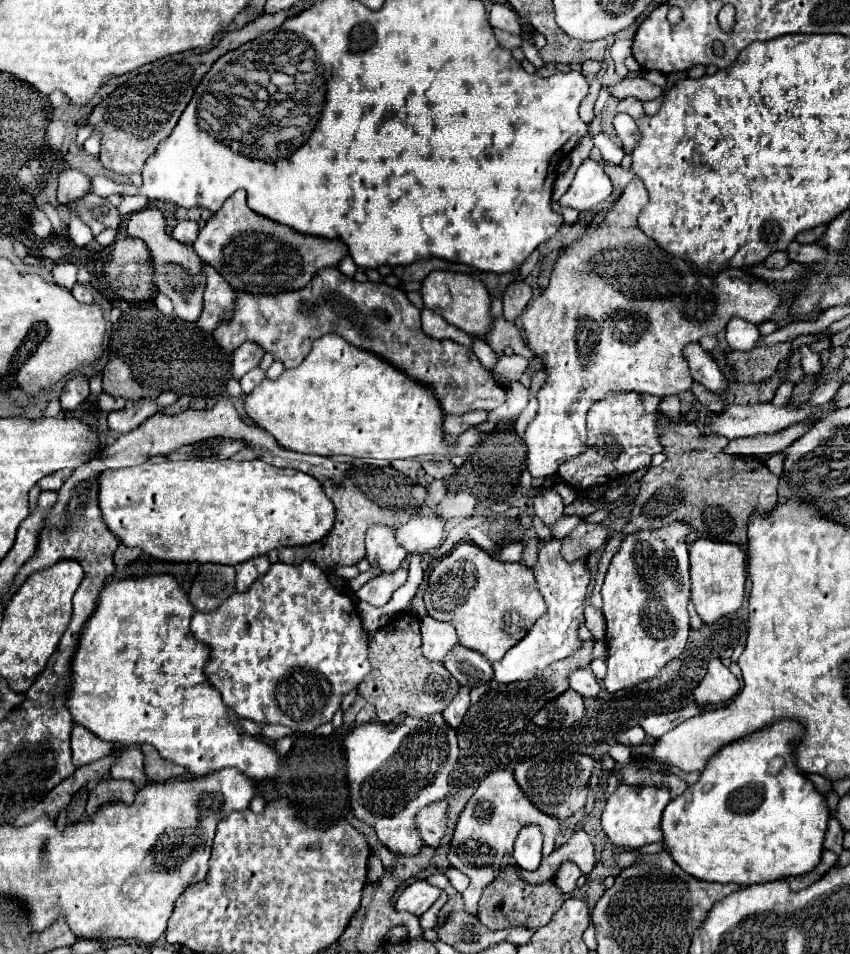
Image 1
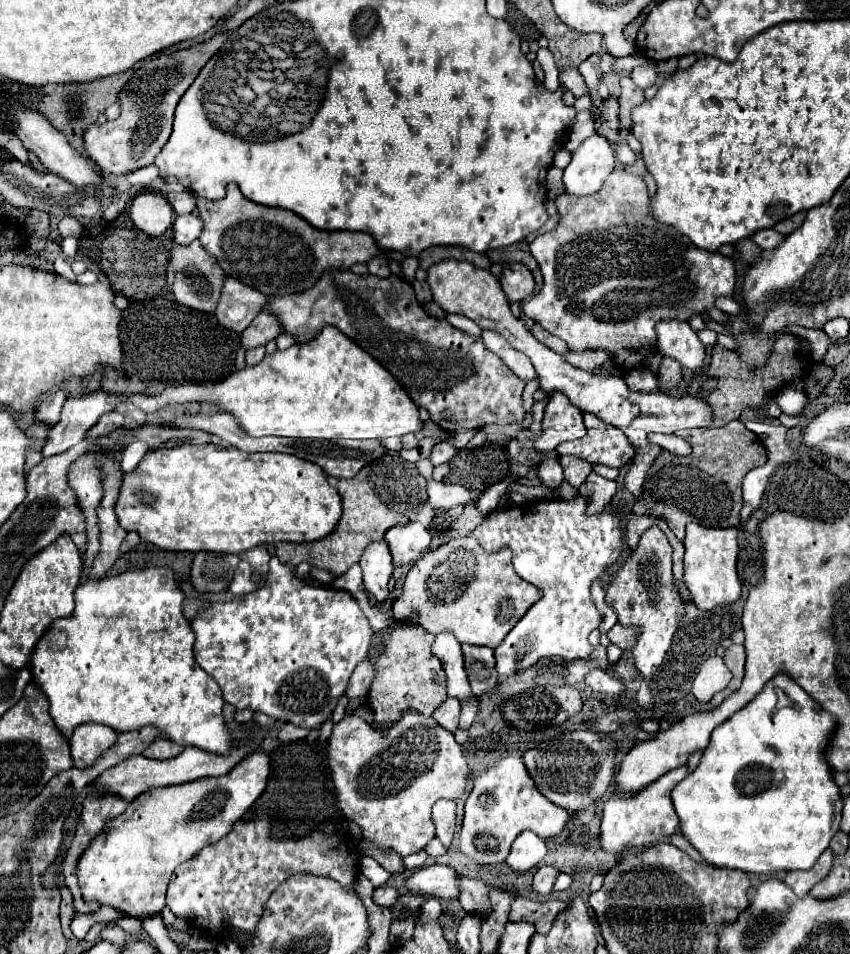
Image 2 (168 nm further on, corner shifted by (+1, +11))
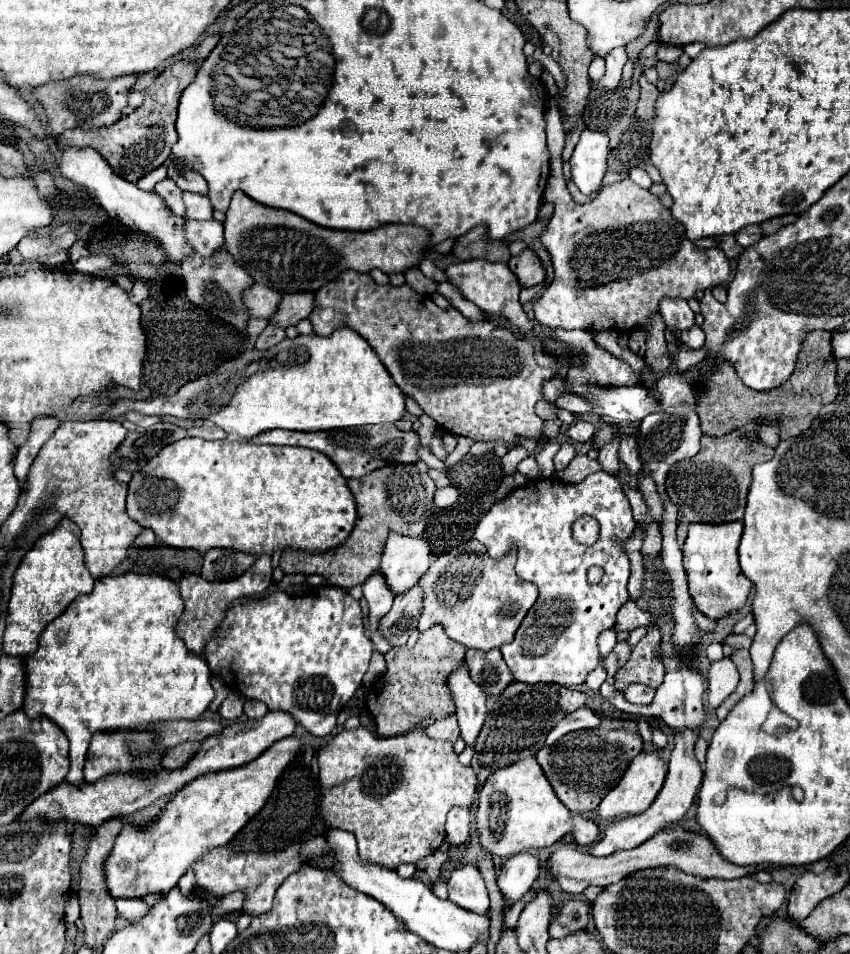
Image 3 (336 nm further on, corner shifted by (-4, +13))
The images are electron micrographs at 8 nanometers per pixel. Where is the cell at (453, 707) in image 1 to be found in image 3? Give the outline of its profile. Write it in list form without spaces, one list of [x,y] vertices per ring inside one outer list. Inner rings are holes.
[[[450,715],[450,717],[444,717],[444,719],[438,719],[436,723],[432,723],[430,727],[424,729],[426,735],[434,737],[434,739],[440,739],[440,741],[450,741],[450,743],[456,743],[458,739],[458,723],[456,723],[456,717]]]

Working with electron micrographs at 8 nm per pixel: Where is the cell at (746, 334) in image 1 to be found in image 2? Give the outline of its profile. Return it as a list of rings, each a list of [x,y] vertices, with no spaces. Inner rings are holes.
[[[719,297],[715,305],[717,305],[717,309],[721,309],[727,315],[735,315],[735,317],[743,315],[743,307],[733,297]]]

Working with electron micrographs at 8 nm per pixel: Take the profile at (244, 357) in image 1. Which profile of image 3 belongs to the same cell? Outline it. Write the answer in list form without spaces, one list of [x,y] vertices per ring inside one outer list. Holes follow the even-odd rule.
[[[296,293],[296,295],[284,295],[282,303],[280,303],[280,311],[276,311],[276,315],[270,319],[272,323],[278,323],[282,327],[290,327],[296,325],[298,321],[306,319],[312,313],[314,307],[314,293]]]

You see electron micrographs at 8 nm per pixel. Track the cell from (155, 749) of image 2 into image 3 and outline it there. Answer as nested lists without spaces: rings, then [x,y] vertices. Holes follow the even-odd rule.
[[[186,743],[186,745],[178,745],[166,751],[164,755],[164,765],[168,769],[182,769],[186,767],[186,763],[192,759],[192,755],[196,755],[196,751],[200,749],[200,743]]]

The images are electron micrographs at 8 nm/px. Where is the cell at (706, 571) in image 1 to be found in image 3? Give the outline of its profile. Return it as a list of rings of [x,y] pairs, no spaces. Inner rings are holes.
[[[743,521],[732,523],[691,523],[686,543],[682,545],[684,567],[688,575],[688,589],[696,609],[708,619],[720,619],[738,613],[750,595],[752,581],[748,581],[738,565],[738,543],[743,533]]]

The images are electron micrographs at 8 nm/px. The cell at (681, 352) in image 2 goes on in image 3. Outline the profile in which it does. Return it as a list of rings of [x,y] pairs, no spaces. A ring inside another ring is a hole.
[[[660,299],[660,307],[658,307],[660,315],[664,317],[666,327],[672,333],[678,333],[678,329],[688,329],[694,325],[694,311],[688,307],[688,303],[684,299]]]

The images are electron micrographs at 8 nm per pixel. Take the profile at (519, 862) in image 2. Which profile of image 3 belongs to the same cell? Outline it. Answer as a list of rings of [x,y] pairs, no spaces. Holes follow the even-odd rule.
[[[518,853],[512,855],[500,869],[500,875],[496,879],[504,899],[508,903],[520,901],[534,885],[540,873],[540,861],[530,853]]]

